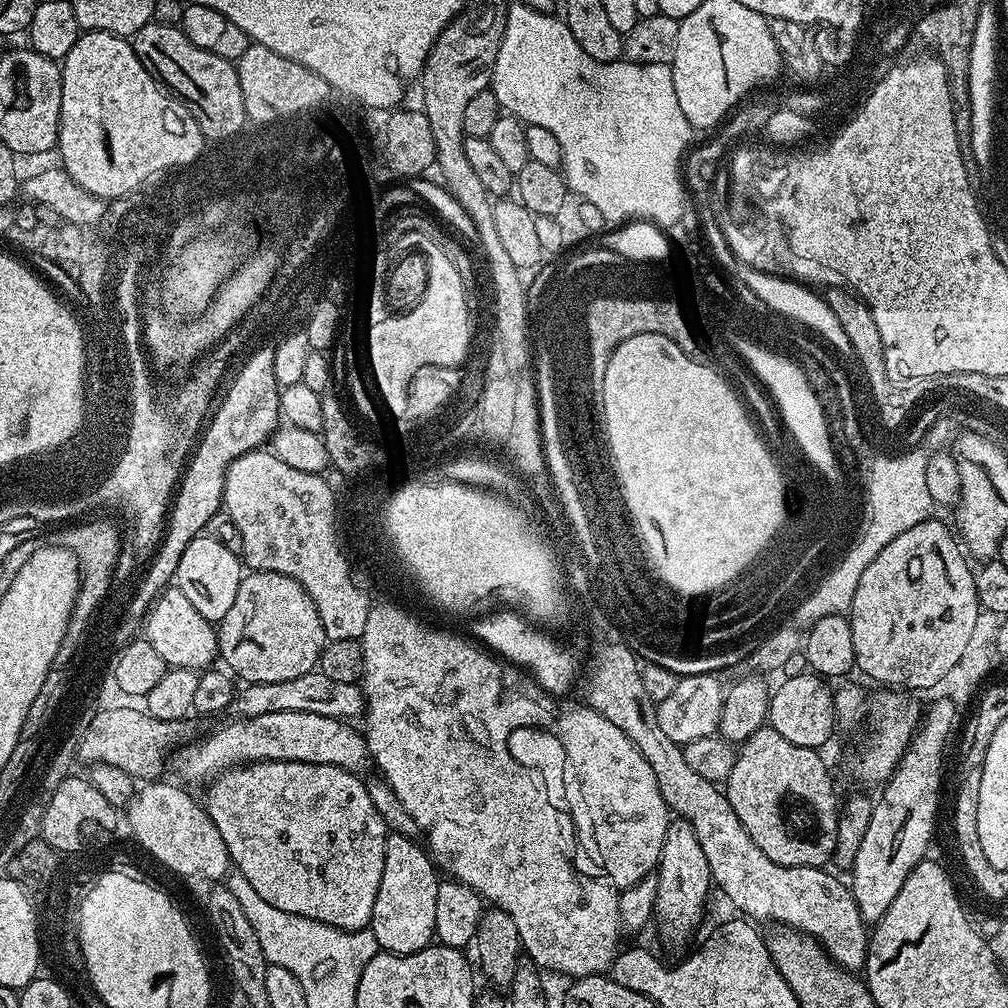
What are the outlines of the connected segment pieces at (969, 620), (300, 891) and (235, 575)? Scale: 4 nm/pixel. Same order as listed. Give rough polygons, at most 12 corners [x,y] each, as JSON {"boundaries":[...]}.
{"boundaries":[[[904,527],[862,570],[856,668],[931,690],[982,611],[953,529]],[[258,760],[207,785],[270,906],[371,925],[390,833],[364,780]],[[201,534],[174,584],[202,618],[226,618],[242,560]]]}

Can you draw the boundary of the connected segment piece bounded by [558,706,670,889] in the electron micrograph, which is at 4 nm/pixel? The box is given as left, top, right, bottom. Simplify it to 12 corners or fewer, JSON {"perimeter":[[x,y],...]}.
{"perimeter":[[587,706],[558,735],[603,875],[657,869],[670,823],[634,742]]}

